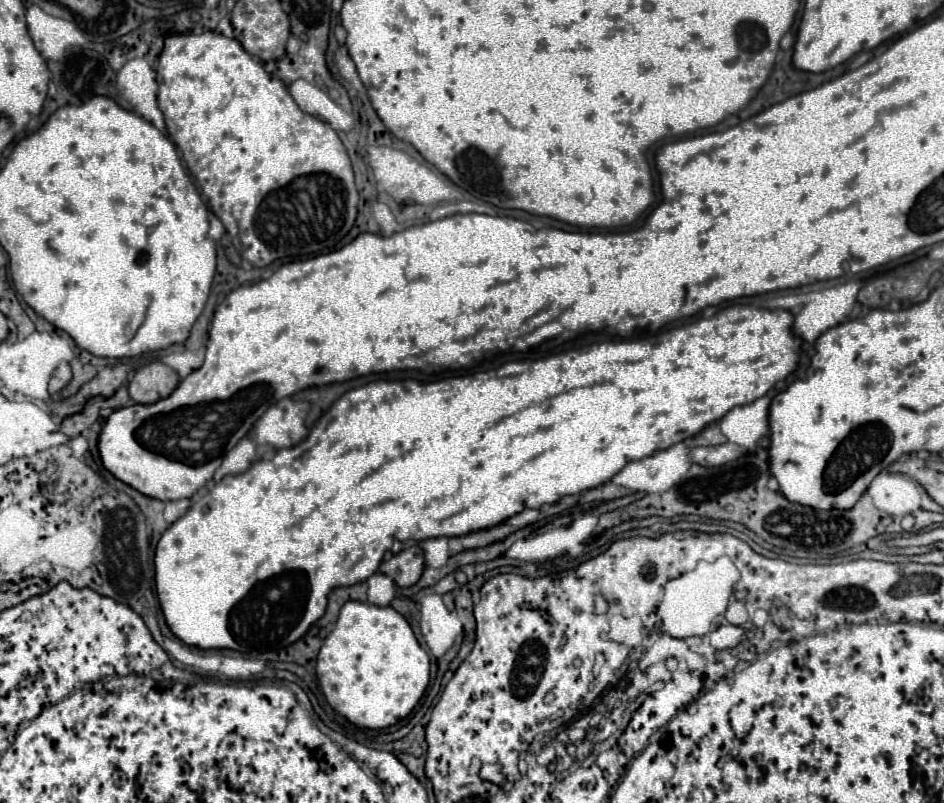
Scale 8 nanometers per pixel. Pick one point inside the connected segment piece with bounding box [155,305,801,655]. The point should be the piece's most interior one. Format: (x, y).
(249, 567)

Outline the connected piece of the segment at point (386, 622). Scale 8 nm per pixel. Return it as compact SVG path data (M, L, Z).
M347 601L331 635L323 641L317 655L317 677L327 703L347 721L365 729L383 729L407 717L423 697L429 683L429 655L413 635L411 625L393 607L375 607L369 603Z

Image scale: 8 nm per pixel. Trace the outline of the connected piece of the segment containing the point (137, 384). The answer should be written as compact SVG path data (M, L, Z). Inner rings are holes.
M161 361L137 369L133 381L129 383L129 395L139 405L151 405L165 399L179 385L179 375Z

